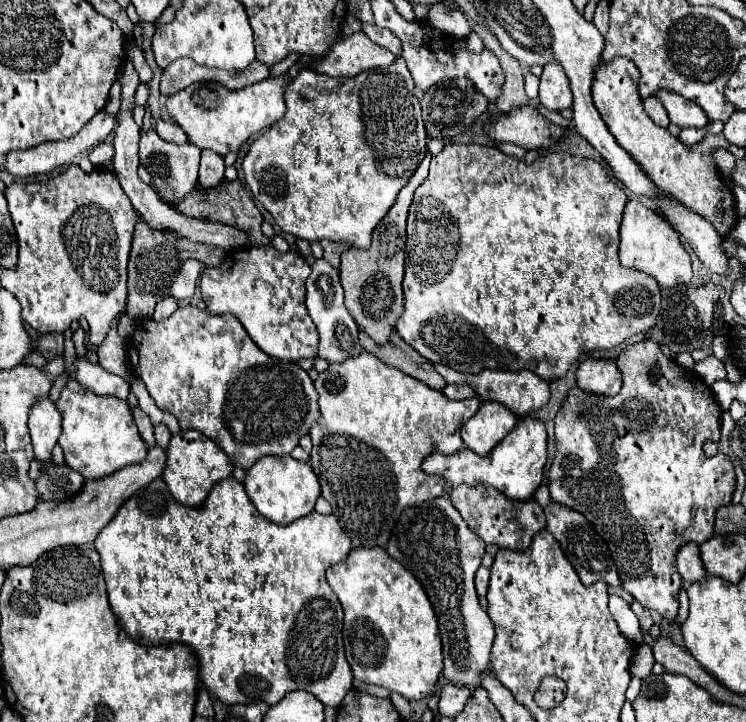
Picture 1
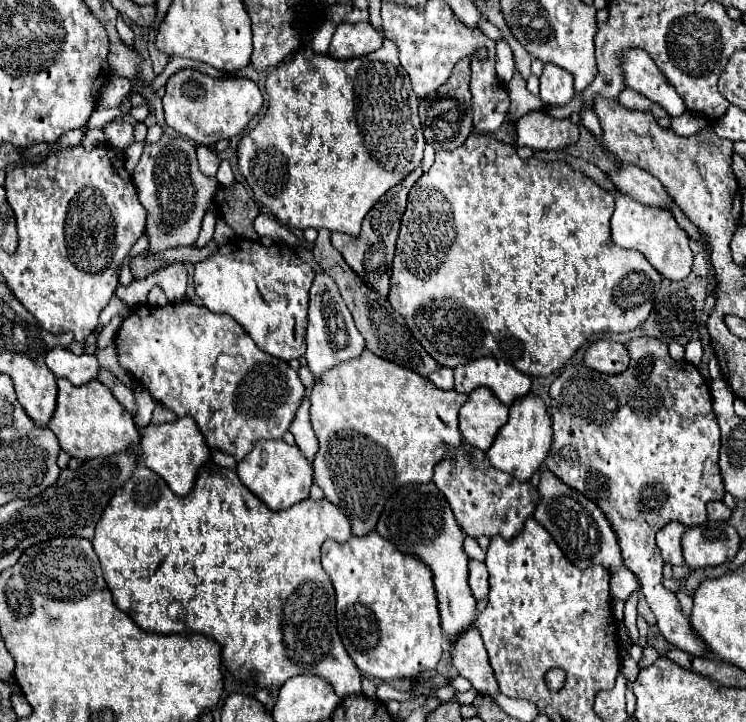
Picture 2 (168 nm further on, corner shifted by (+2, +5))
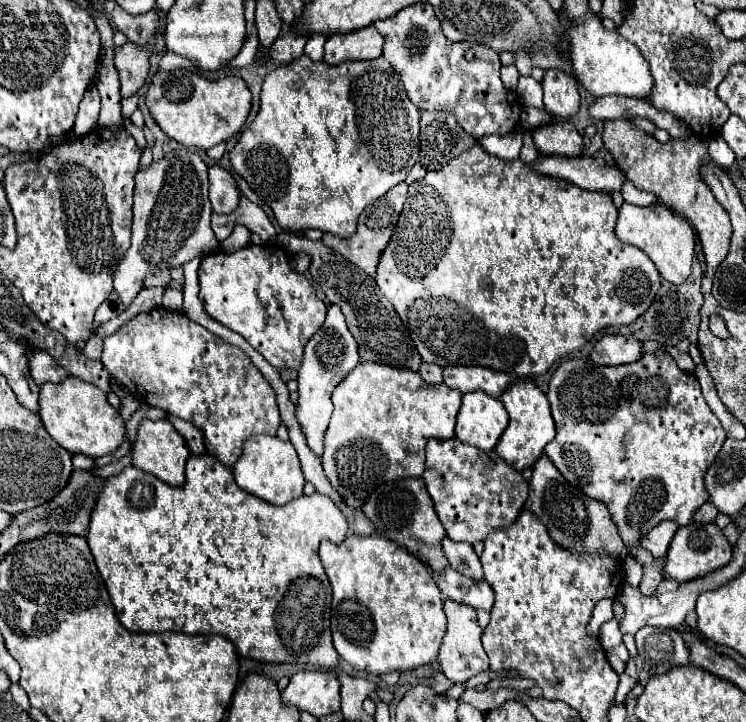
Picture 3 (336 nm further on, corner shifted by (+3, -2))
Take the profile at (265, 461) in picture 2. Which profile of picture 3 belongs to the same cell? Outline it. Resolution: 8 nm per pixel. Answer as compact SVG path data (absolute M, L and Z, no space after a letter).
M256 434L256 436L250 436L246 442L244 442L244 448L242 448L242 456L238 458L238 462L234 464L234 478L236 478L236 484L270 502L270 504L288 504L290 500L302 496L302 488L304 488L304 474L300 470L300 462L298 462L298 454L294 450L294 446L290 444L290 440L280 440L278 436L264 436L264 434Z

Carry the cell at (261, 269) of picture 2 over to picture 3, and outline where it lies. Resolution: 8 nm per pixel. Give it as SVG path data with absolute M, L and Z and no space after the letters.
M248 244L232 254L212 252L200 264L200 300L204 310L238 332L276 370L298 370L304 346L326 320L326 304L318 300L304 274L290 268L276 244Z

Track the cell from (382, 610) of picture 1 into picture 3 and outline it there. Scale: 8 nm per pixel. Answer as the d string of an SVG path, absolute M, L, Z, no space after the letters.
M350 534L340 544L322 540L320 542L320 558L322 558L322 566L324 566L324 570L326 570L328 578L330 578L330 584L332 584L332 620L330 620L332 640L334 640L336 652L346 662L350 662L360 672L368 672L368 674L380 676L380 674L386 674L386 672L392 672L392 670L404 672L404 670L412 670L412 668L418 668L418 666L426 666L426 664L430 664L430 662L434 662L438 658L438 648L440 648L444 632L446 632L446 616L444 616L444 610L442 610L442 594L440 594L432 574L428 572L428 568L416 556L412 556L412 552L400 548L398 544L392 544L392 540L388 540L388 538L380 536L380 534L372 534L372 536L366 536L366 538Z

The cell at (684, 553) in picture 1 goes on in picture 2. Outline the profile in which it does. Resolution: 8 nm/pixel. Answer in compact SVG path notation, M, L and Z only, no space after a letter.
M667 523L661 533L657 533L657 547L661 549L661 557L669 565L685 565L681 553L681 537L685 533L685 525Z

